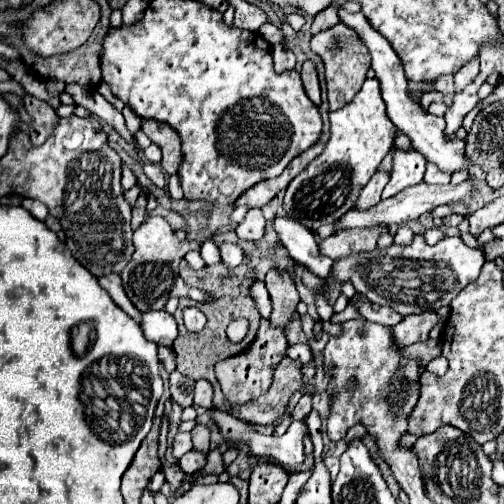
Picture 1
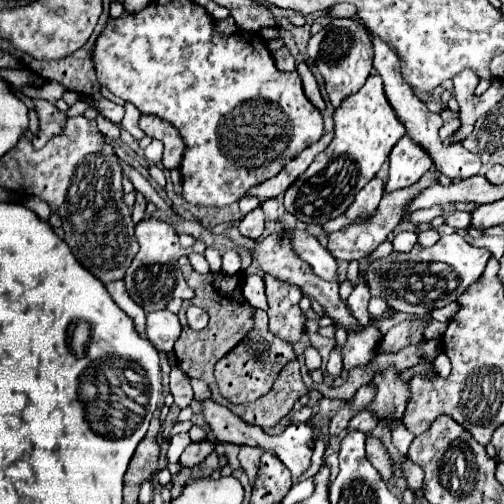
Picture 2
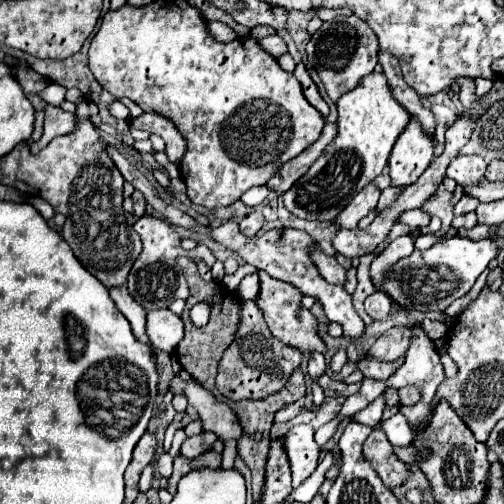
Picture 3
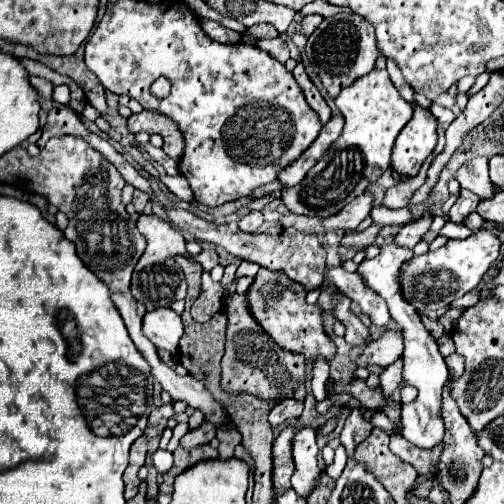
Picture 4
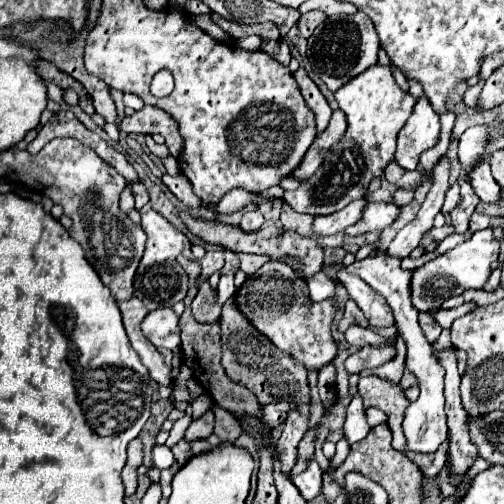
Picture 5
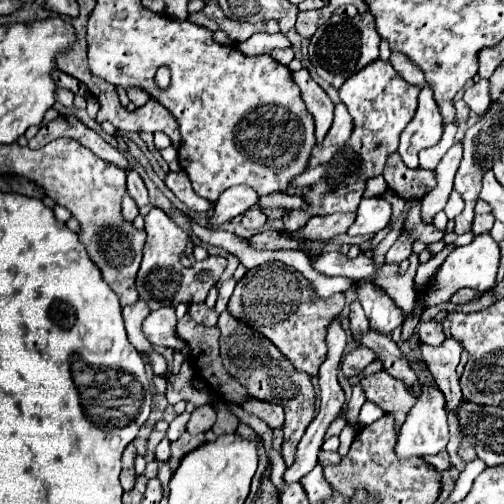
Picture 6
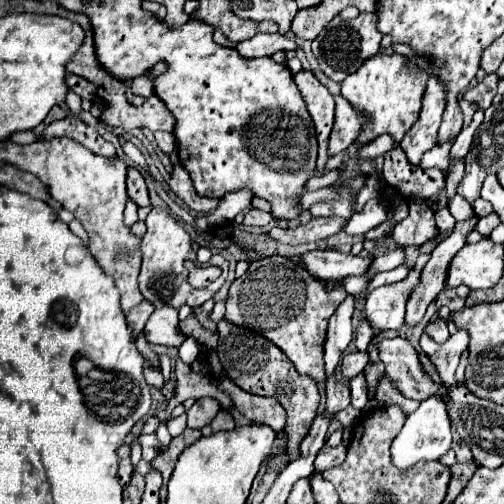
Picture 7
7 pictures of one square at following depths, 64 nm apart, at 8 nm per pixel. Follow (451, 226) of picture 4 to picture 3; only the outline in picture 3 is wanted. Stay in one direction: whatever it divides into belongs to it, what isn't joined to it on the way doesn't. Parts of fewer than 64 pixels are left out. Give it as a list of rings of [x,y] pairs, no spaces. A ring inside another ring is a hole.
[[[475,226],[471,229],[459,228],[457,236],[473,240],[490,238],[490,236],[494,236],[494,228],[490,228],[490,226]]]

